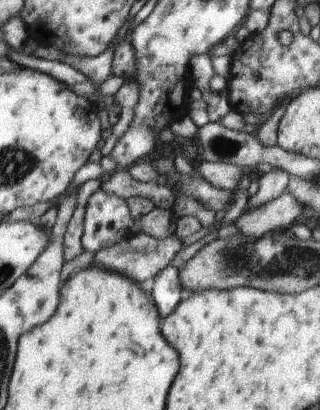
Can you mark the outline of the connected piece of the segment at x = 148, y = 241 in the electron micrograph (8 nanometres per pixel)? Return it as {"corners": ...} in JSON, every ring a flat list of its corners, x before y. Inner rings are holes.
{"corners":[[136,230,128,238,123,238,112,247,97,252,93,257,91,266,97,265,101,269,121,273,121,275,133,279,135,283,145,283,149,279,154,279,165,267,168,267,182,248,183,241,175,235,164,239,156,239,147,233]]}

